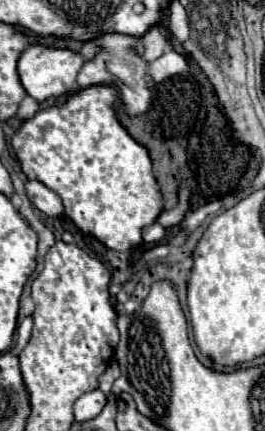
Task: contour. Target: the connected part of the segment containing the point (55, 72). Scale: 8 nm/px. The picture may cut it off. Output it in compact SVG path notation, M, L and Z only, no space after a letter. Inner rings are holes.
M31 44L27 50L23 50L19 64L17 64L17 74L19 80L25 88L25 92L35 100L35 102L45 102L49 98L59 98L67 96L77 80L77 72L83 66L83 56L73 50L47 50L41 44Z

